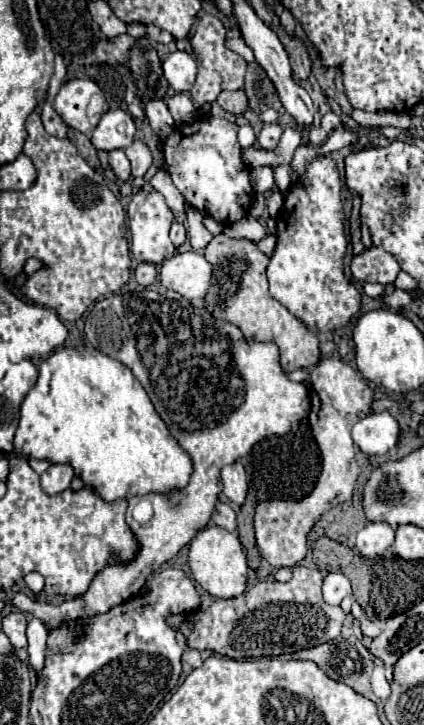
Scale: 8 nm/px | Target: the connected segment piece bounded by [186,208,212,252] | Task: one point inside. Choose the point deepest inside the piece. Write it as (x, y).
(199, 237)

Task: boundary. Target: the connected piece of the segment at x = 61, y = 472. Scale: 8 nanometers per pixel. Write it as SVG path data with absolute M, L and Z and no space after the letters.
M52 464L44 474L40 474L40 486L46 494L60 494L68 490L72 478L74 478L72 466Z

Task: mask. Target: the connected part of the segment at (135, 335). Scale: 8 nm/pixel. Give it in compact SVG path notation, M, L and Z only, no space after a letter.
M124 288L120 294L114 294L110 298L104 298L94 304L86 318L84 328L88 342L102 350L104 354L120 360L126 364L134 376L142 382L144 390L148 392L154 408L162 416L162 420L168 424L170 432L180 440L180 446L192 456L194 460L194 472L188 482L188 488L184 492L176 492L176 496L146 496L152 500L154 516L148 520L148 526L136 522L132 518L132 508L140 500L138 496L130 500L126 522L132 528L134 536L140 542L140 554L136 560L122 564L122 566L108 566L96 580L90 584L90 590L76 600L68 600L60 606L50 604L38 604L24 594L14 594L10 598L10 604L20 608L22 612L30 612L32 616L44 620L48 628L60 626L64 620L76 620L84 616L96 616L102 612L108 612L110 608L132 600L140 594L146 578L166 560L174 558L180 548L190 544L190 540L196 536L198 530L208 526L212 512L216 510L216 504L220 502L222 494L222 480L220 470L226 464L234 464L238 458L246 456L256 442L260 442L266 436L284 436L292 430L294 424L300 424L308 412L310 412L310 400L308 400L308 388L304 384L292 382L288 374L280 366L280 348L274 342L256 342L246 340L242 330L228 320L214 318L204 302L190 304L188 300L168 300L160 292L152 288L142 288L140 292L134 292L130 288Z

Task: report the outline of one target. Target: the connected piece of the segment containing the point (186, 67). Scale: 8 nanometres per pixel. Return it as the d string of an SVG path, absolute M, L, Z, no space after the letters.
M172 52L166 62L162 64L164 78L168 80L174 92L190 92L196 80L196 62L190 58L188 52Z

